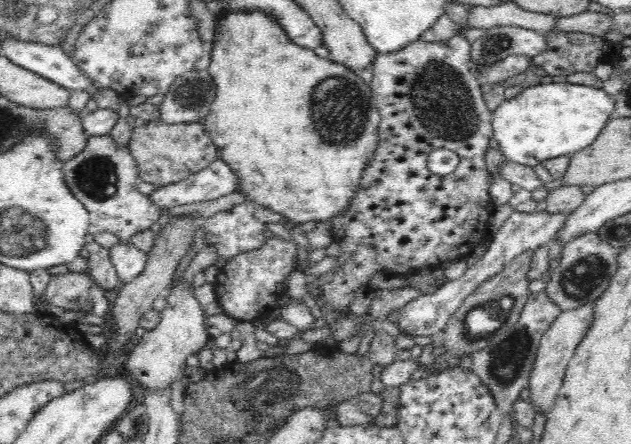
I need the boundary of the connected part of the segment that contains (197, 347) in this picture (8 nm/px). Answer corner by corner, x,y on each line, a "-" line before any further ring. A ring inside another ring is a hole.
181,279
172,290
165,293
168,304
161,311
158,326
139,338
125,364
134,383
144,388
148,387
148,390
163,391
164,387
170,387
178,378
186,381
190,369
186,366
185,360
204,349
211,337
205,325
206,314
200,308
200,302
194,297
194,292
195,289
186,286

